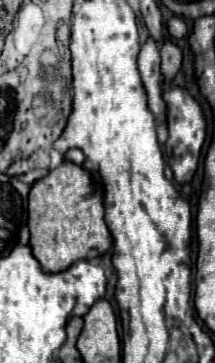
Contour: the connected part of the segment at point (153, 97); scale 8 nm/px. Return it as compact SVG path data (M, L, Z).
M149 37L143 45L141 45L141 51L139 51L139 57L137 57L137 65L139 65L139 71L141 71L141 79L143 79L143 85L147 89L147 97L149 97L149 109L155 117L163 119L165 121L165 101L161 97L161 69L159 69L159 47L157 43L153 41L153 37Z

